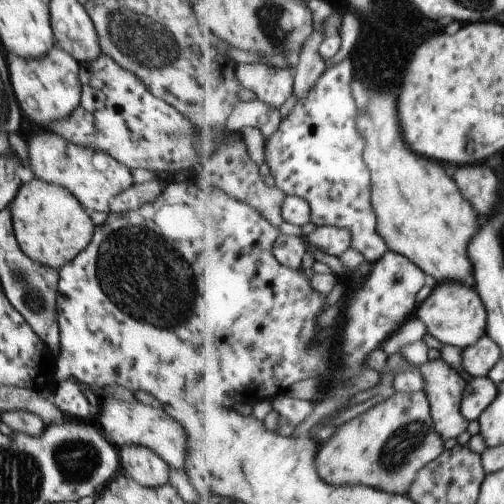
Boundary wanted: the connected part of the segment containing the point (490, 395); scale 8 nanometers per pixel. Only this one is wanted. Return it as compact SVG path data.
M473 377L469 382L461 407L465 417L479 420L484 411L499 397L499 386L488 377Z

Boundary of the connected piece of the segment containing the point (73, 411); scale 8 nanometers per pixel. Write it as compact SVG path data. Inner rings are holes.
M76 380L56 382L53 394L53 403L73 420L87 421L91 419L91 406L78 388Z

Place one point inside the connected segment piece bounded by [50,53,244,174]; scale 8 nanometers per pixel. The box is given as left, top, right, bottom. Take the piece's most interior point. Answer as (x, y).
(117, 116)

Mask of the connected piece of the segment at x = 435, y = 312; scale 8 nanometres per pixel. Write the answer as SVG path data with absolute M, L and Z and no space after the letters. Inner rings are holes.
M458 281L436 284L431 295L420 304L417 316L426 324L428 332L443 344L453 344L462 349L468 349L469 346L476 345L482 337L488 334L489 330L489 310L482 295L477 290L476 285L470 285Z

